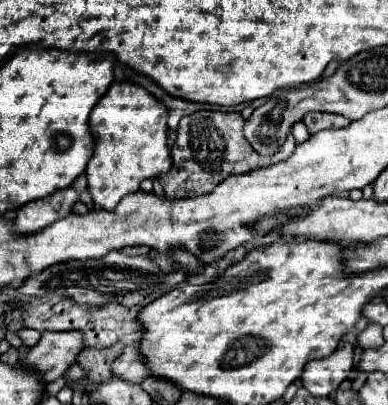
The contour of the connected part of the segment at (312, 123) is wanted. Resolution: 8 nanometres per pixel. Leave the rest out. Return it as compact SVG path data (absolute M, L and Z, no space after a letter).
M308 113L308 117L304 117L304 125L308 127L310 135L322 131L322 129L340 129L340 127L348 127L352 121L348 121L346 117L340 115L328 115L328 113Z

